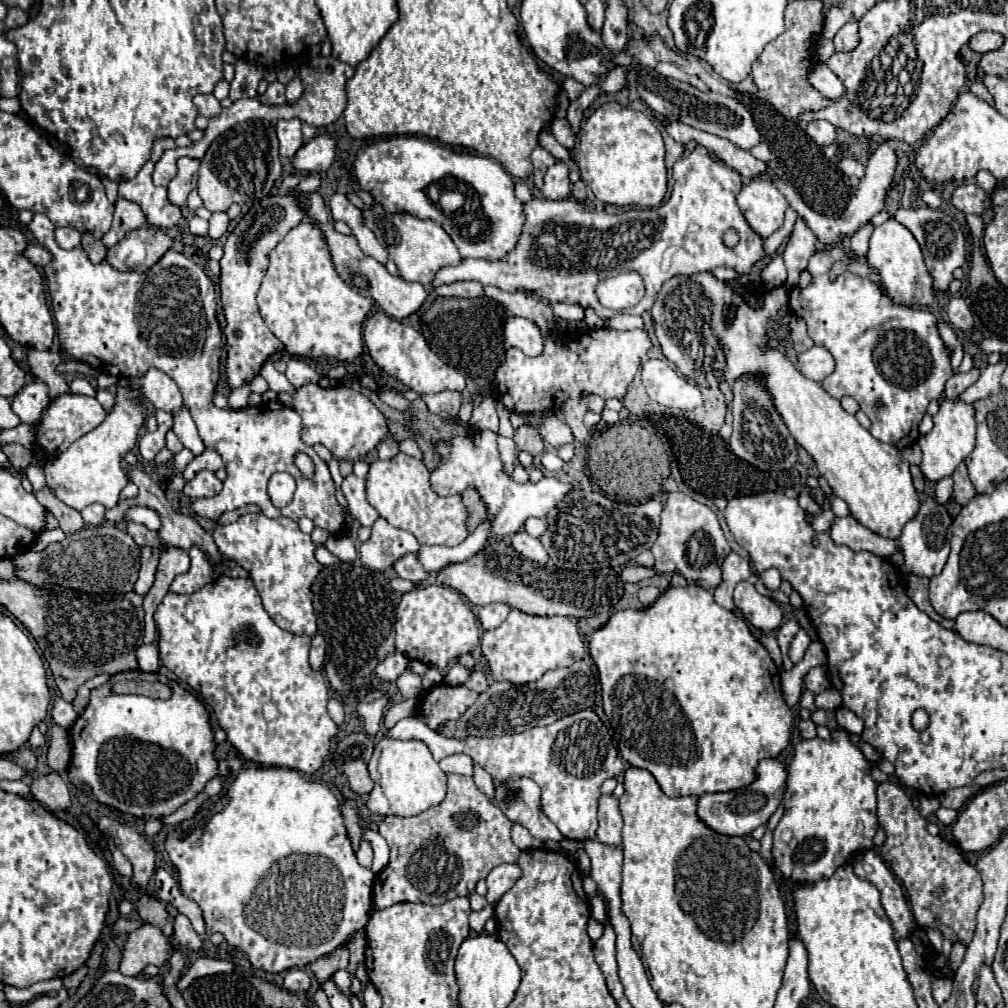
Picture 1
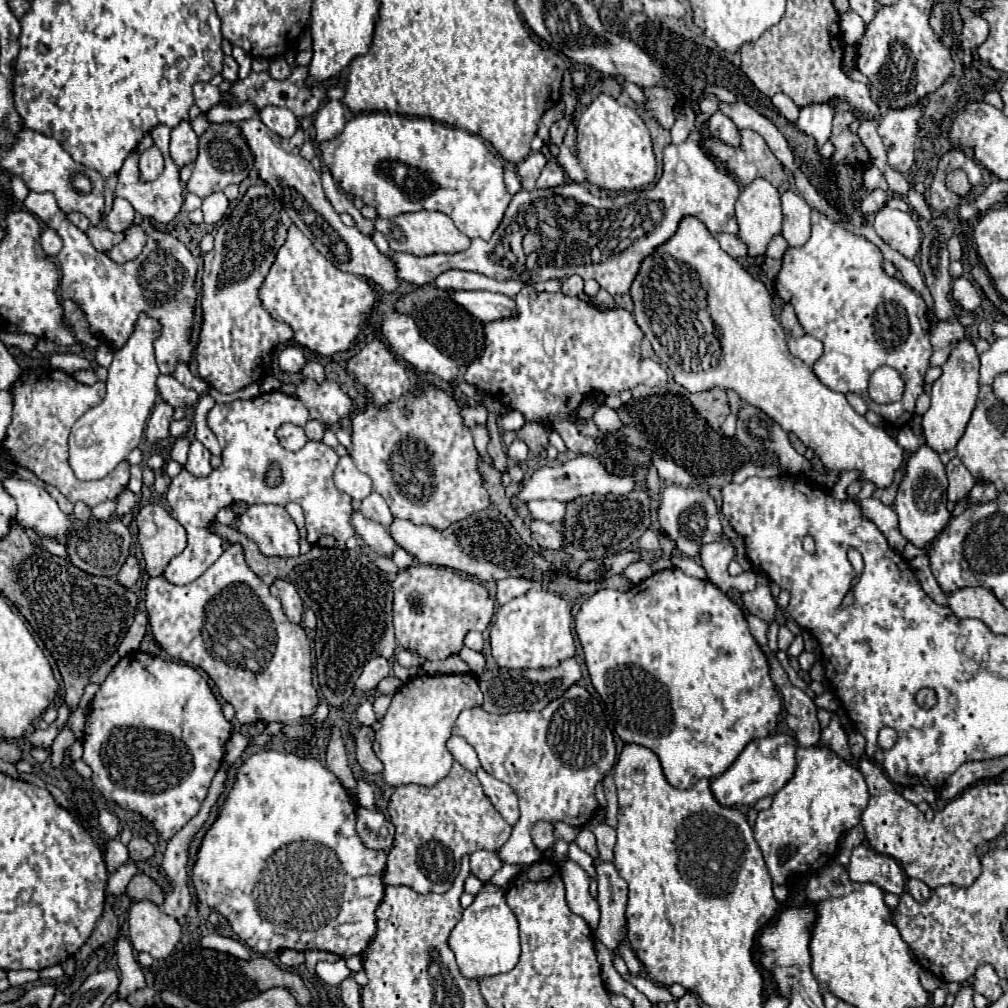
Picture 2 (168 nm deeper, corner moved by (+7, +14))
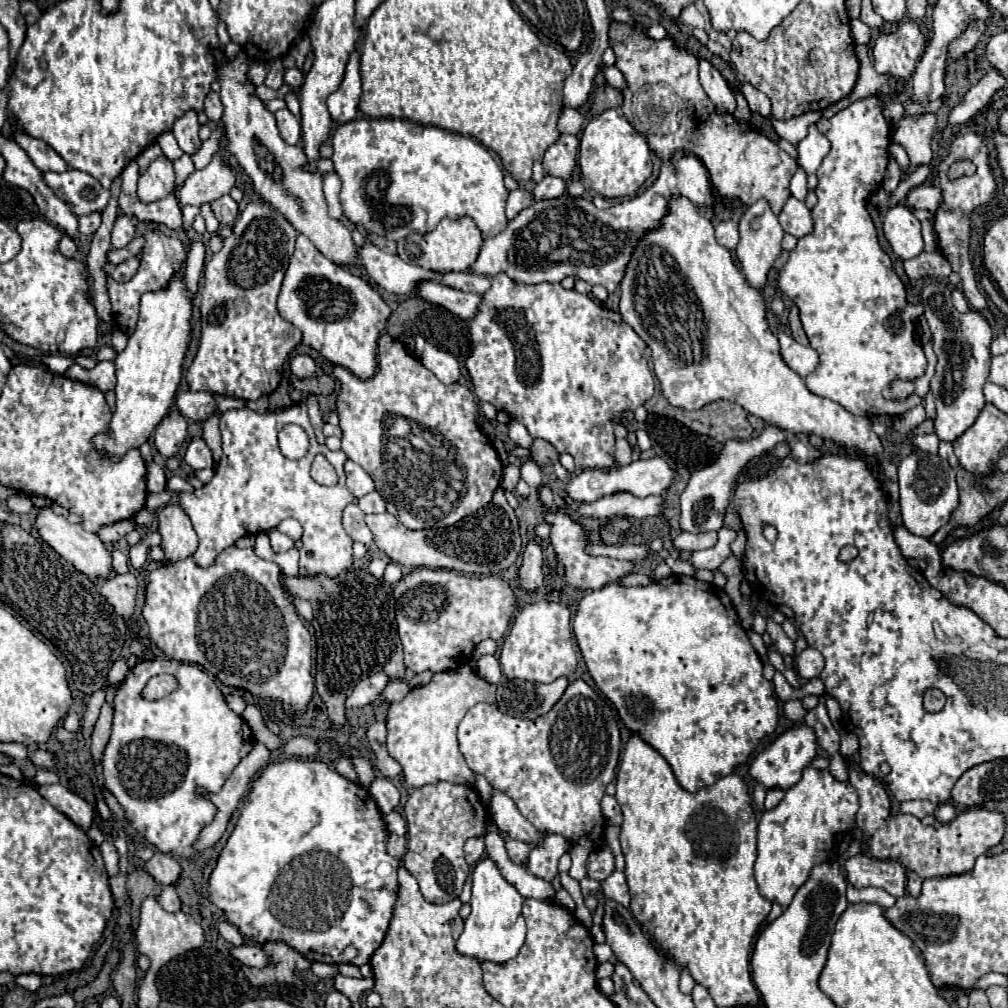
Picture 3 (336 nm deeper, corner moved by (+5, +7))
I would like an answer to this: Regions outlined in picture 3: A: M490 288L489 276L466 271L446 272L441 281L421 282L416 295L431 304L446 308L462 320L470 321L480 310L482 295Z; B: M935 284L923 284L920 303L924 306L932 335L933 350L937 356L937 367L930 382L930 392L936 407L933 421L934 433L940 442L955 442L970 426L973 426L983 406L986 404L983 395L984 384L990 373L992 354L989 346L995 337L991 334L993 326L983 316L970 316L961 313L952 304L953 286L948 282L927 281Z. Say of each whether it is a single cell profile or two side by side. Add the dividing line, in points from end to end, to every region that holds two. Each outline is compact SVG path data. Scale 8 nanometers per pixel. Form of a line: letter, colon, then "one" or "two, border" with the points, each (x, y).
A: two, border (439, 282), (449, 287), (481, 295)
B: one

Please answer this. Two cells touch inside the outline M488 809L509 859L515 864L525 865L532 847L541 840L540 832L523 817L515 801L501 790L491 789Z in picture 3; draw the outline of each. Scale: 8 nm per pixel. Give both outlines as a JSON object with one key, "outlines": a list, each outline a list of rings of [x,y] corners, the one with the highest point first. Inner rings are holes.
{"outlines":[[[[492,788],[488,809],[490,809],[491,822],[495,823],[498,830],[507,832],[511,838],[523,842],[531,844],[540,842],[540,832],[523,817],[515,801],[505,792]]],[[[498,830],[498,832],[503,839],[506,852],[509,855],[511,862],[525,865],[526,860],[528,860],[528,856],[531,853],[532,847],[534,847],[535,844],[511,838],[507,832],[502,832],[501,830]]]]}

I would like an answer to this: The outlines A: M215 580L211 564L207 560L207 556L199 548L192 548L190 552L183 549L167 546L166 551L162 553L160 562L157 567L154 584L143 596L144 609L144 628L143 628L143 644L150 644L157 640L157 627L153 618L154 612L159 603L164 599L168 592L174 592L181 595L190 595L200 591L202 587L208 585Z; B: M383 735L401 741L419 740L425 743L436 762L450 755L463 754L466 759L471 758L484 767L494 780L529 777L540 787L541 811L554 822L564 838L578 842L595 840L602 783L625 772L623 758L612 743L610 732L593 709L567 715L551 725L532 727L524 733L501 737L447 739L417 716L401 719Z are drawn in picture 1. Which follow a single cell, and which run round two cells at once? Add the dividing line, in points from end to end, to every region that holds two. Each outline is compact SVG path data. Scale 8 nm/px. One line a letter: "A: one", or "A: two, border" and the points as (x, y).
A: two, border (189, 552), (190, 563), (188, 568), (171, 581), (169, 591)
B: one

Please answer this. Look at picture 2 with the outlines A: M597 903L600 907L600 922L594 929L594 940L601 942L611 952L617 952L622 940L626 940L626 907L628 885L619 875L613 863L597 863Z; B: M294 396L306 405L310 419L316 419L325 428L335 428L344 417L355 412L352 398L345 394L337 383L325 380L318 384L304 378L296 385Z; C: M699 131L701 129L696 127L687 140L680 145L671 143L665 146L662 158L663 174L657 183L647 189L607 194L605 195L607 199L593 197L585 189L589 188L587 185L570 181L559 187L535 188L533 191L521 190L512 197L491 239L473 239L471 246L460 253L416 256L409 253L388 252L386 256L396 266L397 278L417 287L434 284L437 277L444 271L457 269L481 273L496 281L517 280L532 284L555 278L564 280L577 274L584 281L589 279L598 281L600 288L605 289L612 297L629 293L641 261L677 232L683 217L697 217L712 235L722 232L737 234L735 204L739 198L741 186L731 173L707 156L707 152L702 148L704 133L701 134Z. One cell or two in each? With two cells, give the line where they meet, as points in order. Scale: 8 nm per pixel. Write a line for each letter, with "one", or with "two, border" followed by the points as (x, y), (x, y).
A: one
B: one
C: one

